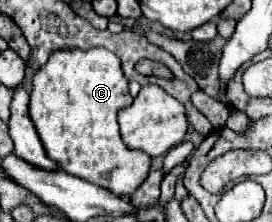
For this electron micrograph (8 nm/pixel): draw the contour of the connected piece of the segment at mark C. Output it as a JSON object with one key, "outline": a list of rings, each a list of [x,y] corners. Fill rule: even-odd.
{"outline":[[[56,51],[34,75],[34,89],[30,93],[30,119],[42,139],[48,157],[54,159],[62,171],[96,183],[114,195],[128,197],[138,189],[150,171],[150,157],[126,149],[120,139],[116,115],[130,103],[132,97],[128,93],[128,81],[120,69],[120,59],[112,51]]]}

